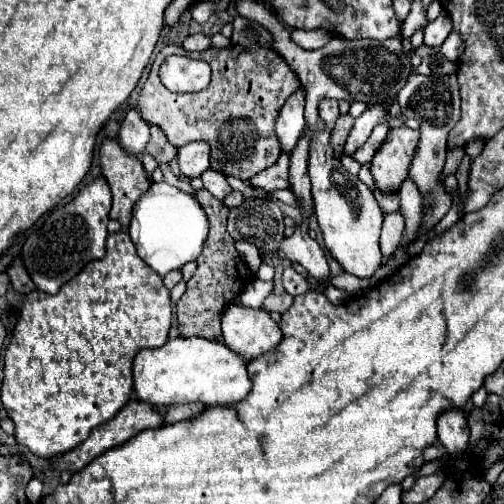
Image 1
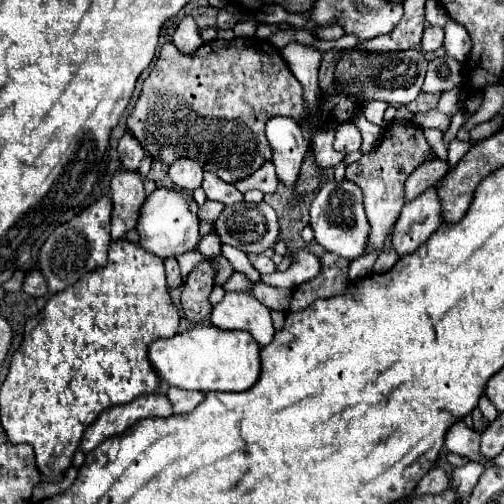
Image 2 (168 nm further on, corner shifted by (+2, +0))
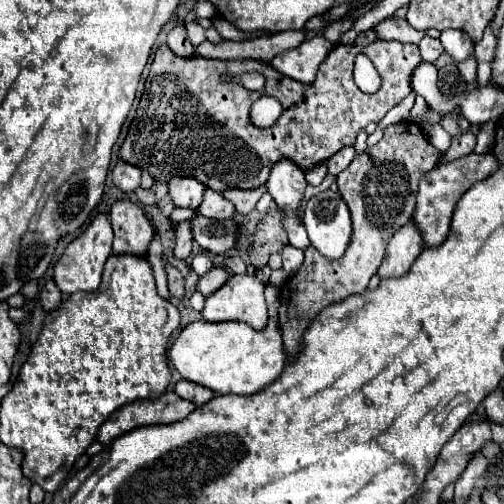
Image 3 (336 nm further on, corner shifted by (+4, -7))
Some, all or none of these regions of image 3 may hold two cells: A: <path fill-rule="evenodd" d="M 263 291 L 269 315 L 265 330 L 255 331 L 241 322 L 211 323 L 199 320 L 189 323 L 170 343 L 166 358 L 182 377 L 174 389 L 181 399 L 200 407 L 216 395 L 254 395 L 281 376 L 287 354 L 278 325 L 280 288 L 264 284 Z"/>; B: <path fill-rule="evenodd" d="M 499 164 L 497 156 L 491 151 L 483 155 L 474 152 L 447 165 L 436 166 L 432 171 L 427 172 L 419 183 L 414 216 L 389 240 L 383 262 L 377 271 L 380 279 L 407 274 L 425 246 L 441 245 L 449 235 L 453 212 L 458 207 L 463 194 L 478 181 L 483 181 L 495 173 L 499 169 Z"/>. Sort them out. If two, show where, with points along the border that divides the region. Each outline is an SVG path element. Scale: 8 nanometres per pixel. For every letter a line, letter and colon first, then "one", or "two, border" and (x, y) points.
A: two, border (182, 379), (185, 378), (198, 385), (206, 386), (216, 394)
B: two, border (413, 218), (420, 232), (426, 245)

